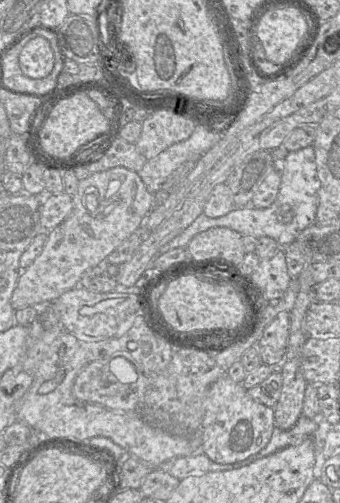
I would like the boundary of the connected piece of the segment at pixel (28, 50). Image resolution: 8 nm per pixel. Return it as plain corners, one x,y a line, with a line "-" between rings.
42,36
28,41
19,54
19,67
28,78
47,77
54,68
54,53
49,41

